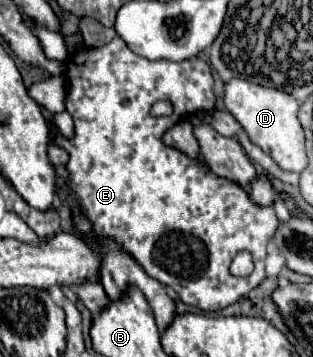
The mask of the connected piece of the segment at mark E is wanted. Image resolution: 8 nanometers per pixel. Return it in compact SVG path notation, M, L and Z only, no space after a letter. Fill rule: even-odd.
M113 37L111 43L107 43L105 47L97 47L97 49L89 49L87 55L71 55L67 61L67 75L69 75L69 97L65 101L67 105L67 111L71 113L73 117L73 125L75 125L75 137L73 139L63 139L61 135L57 137L57 145L63 147L67 153L69 153L69 161L67 161L67 169L69 169L69 181L71 181L71 189L77 193L83 209L85 209L85 215L89 217L89 221L93 223L93 231L105 239L113 239L117 241L117 245L121 245L123 251L127 251L143 269L147 275L151 275L153 279L161 281L163 285L171 287L177 291L179 299L187 305L193 305L193 307L199 307L203 311L219 311L235 301L239 301L243 295L247 295L253 287L257 287L263 279L265 279L265 255L267 255L267 239L277 231L277 217L275 217L275 211L273 207L257 207L249 195L245 193L245 189L229 179L223 179L223 177L217 177L215 173L211 173L211 169L203 163L203 161L195 161L191 157L187 157L185 153L173 149L173 147L167 147L163 145L161 141L161 135L167 127L171 127L173 123L177 123L181 117L189 115L189 113L199 113L199 111L211 111L213 105L215 105L215 95L213 95L213 75L211 75L211 67L207 61L199 59L199 57L191 57L191 59L185 59L185 61L149 61L145 57L139 57L135 55L121 37ZM155 101L171 101L173 105L173 113L169 117L151 117L149 115L149 109ZM239 251L249 251L253 261L255 261L255 269L249 277L233 277L229 273L229 265L233 261L233 257L239 253Z

